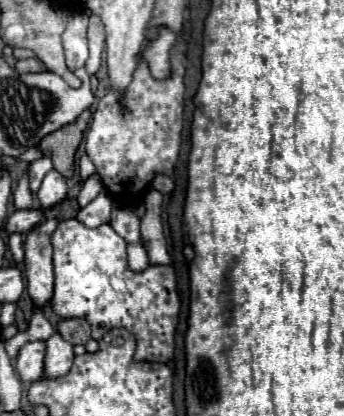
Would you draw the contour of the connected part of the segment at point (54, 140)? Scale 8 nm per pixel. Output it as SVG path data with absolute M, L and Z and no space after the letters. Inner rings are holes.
M84 110L76 118L76 122L58 128L56 132L48 134L46 138L42 138L42 142L40 142L42 154L46 154L46 156L52 158L54 168L64 178L70 178L74 174L74 154L76 154L76 148L78 148L78 144L82 140L82 134L84 134L84 130L88 126L90 116L92 116L92 112Z

